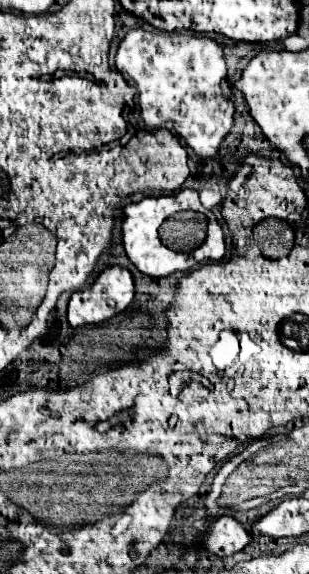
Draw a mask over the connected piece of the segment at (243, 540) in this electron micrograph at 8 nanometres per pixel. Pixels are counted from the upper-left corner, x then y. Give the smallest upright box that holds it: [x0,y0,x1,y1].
[203,515,251,557]

